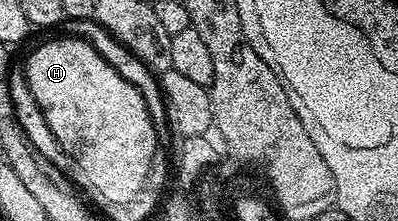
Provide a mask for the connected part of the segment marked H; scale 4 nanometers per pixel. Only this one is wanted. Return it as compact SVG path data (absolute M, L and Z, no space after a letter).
M47 40L40 48L33 49L31 57L28 58L27 64L25 63L25 79L29 82L29 88L33 90L33 98L41 110L41 114L45 114L45 122L49 122L49 130L55 135L59 145L63 147L64 153L75 159L76 166L83 171L84 178L95 187L95 192L99 195L99 198L118 204L131 202L143 189L147 181L147 174L151 169L151 162L157 154L155 124L151 121L151 112L147 109L146 98L93 45L86 44L83 40Z

